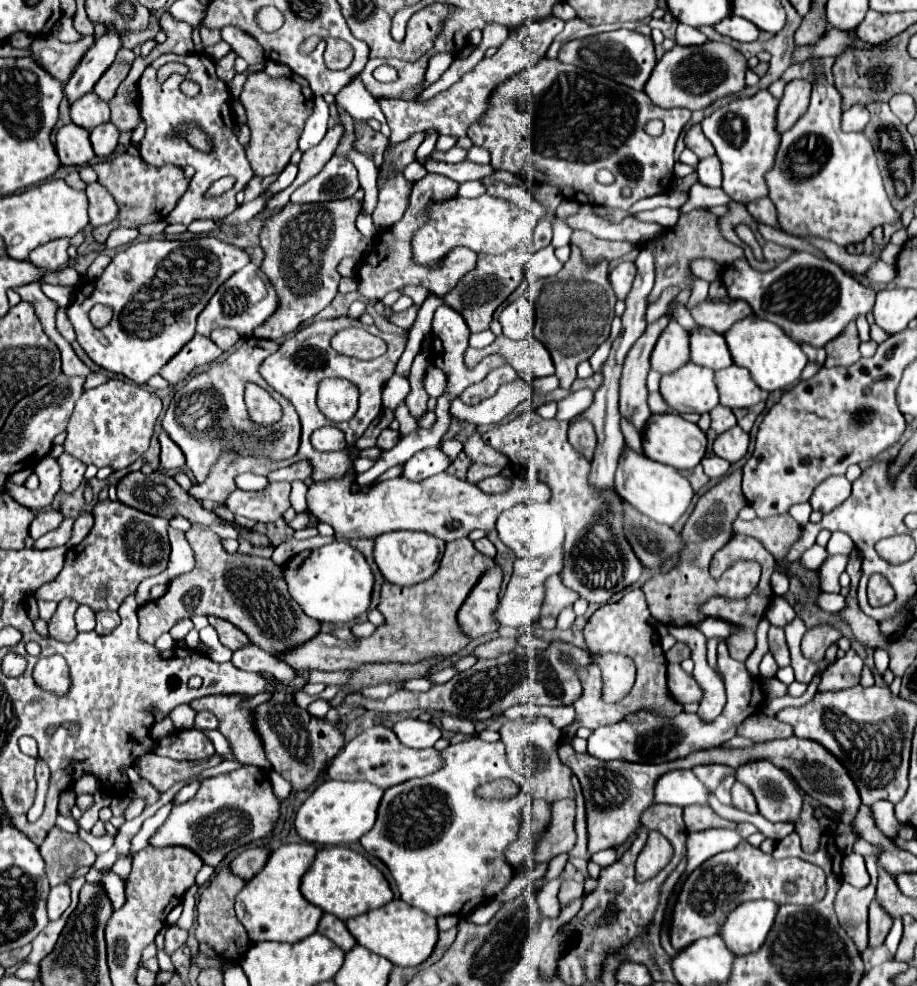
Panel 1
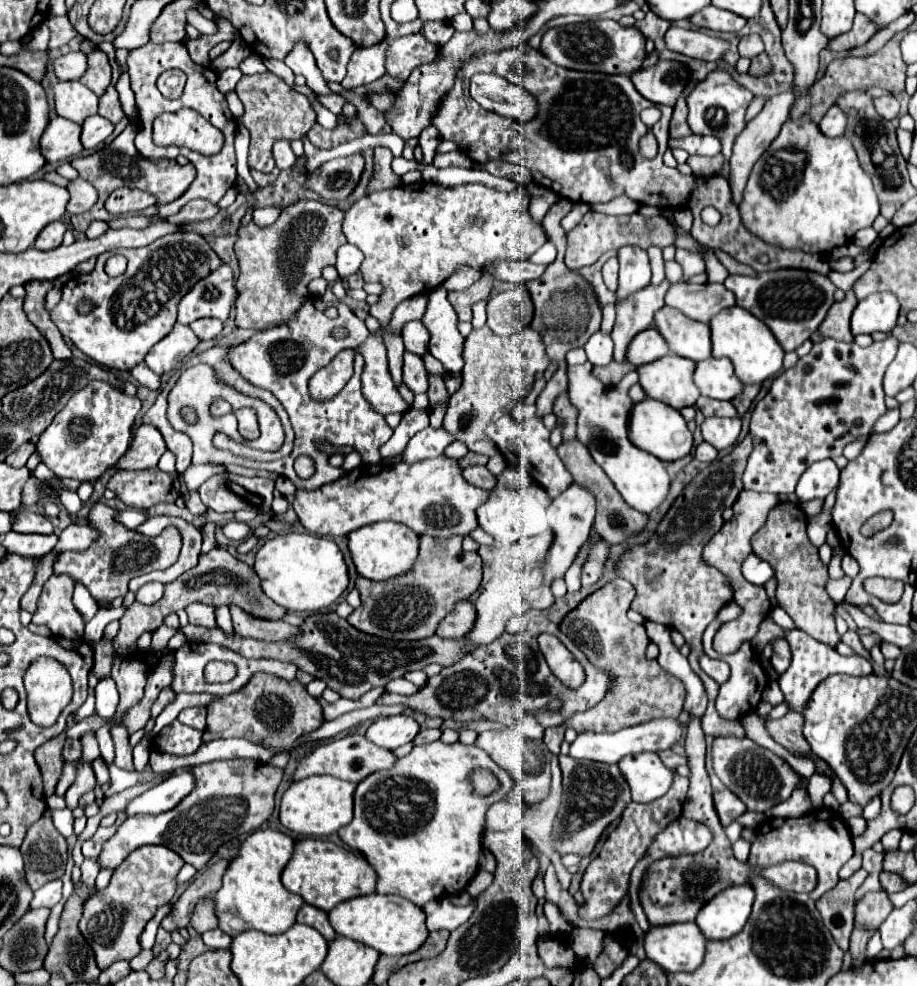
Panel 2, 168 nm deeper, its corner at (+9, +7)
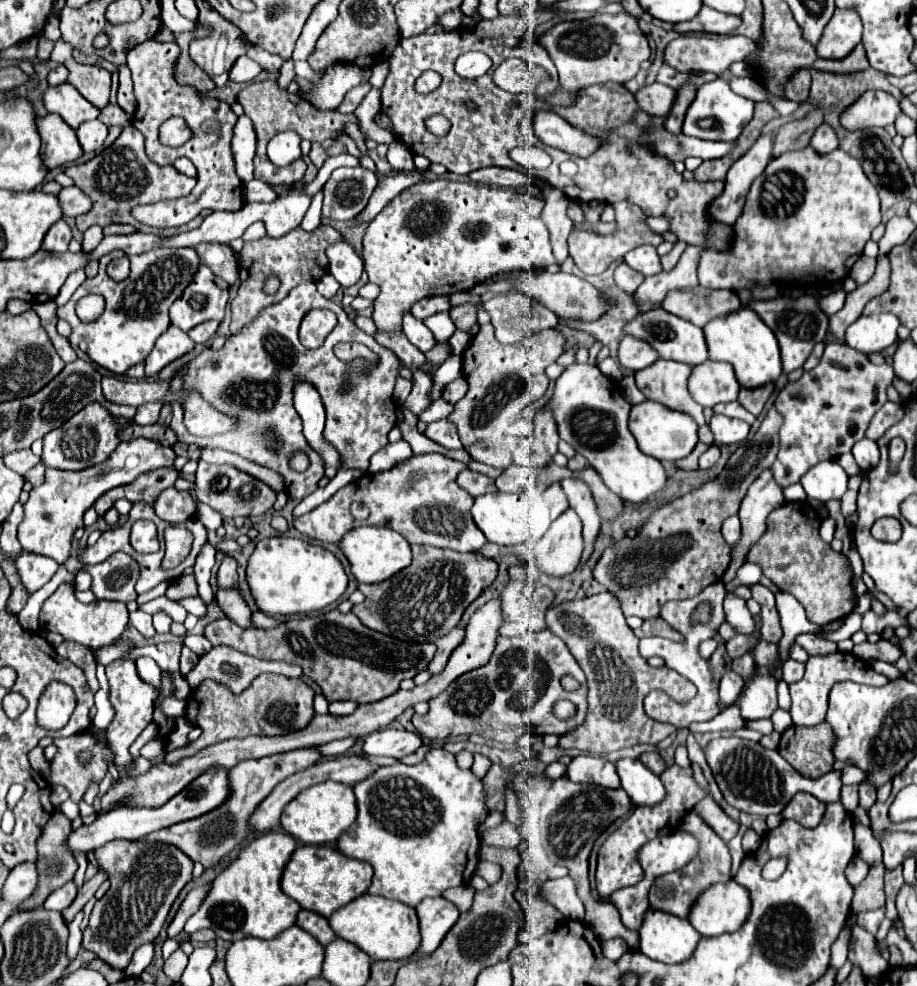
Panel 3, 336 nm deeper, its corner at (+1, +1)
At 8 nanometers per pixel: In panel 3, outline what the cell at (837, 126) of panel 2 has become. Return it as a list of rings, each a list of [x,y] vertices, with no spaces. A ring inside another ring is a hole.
[[[822,123],[822,125],[816,129],[810,145],[812,145],[818,153],[822,153],[822,155],[824,155],[824,153],[830,153],[830,151],[838,149],[838,135],[836,135],[836,131],[834,131],[828,123]]]

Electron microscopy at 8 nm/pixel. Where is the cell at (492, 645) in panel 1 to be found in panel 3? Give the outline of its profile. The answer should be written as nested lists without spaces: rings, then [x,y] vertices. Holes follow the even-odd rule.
[[[338,609],[298,621],[290,619],[274,629],[242,629],[222,617],[206,625],[204,637],[214,647],[228,645],[258,659],[300,665],[304,675],[322,687],[328,701],[380,701],[396,693],[402,679],[412,679],[420,671],[428,669],[428,663],[436,655],[434,643],[394,643],[390,637],[364,627],[354,613],[342,615]]]

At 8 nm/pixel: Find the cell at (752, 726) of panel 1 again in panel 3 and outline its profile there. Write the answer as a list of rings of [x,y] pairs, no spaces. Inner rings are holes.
[[[828,723],[816,727],[788,727],[782,733],[778,753],[804,777],[816,779],[832,771],[834,735]]]

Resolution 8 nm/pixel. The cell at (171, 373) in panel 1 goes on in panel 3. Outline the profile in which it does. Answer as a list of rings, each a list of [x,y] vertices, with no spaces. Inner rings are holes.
[[[170,327],[164,335],[160,335],[160,339],[156,341],[152,353],[148,355],[148,359],[144,361],[146,367],[146,375],[152,377],[156,373],[160,373],[168,363],[180,359],[182,355],[190,353],[194,349],[194,341],[188,337],[188,333],[184,333],[178,327]]]

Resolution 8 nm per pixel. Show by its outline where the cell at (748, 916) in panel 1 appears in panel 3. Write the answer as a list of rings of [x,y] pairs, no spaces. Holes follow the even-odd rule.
[[[732,879],[730,883],[708,887],[700,899],[696,899],[688,921],[700,935],[714,937],[738,931],[742,923],[746,923],[750,909],[752,899],[748,889]]]

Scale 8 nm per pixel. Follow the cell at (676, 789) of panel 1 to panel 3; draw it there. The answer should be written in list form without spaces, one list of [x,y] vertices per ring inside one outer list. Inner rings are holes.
[[[618,759],[616,767],[618,767],[620,781],[622,781],[622,789],[630,795],[634,805],[652,807],[652,805],[664,801],[664,797],[666,797],[664,783],[642,761]]]

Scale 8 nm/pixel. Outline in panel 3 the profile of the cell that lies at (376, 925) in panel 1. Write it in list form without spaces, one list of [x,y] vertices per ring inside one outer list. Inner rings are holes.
[[[364,893],[362,897],[338,909],[328,921],[338,937],[364,949],[364,953],[368,953],[372,959],[410,959],[416,953],[416,947],[420,947],[416,909],[394,899]]]

